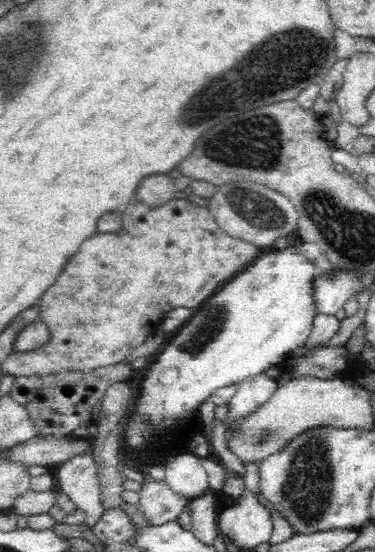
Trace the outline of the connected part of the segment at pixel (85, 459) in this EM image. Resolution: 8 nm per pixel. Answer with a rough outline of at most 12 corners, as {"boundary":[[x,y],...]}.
{"boundary":[[91,453],[72,455],[55,477],[60,491],[96,527],[100,503],[97,466]]}

